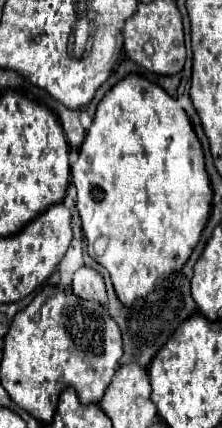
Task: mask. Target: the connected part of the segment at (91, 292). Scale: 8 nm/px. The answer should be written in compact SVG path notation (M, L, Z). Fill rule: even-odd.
M83 266L73 278L73 294L83 298L83 300L107 304L107 292L105 292L103 276L97 270L87 268L87 266Z

